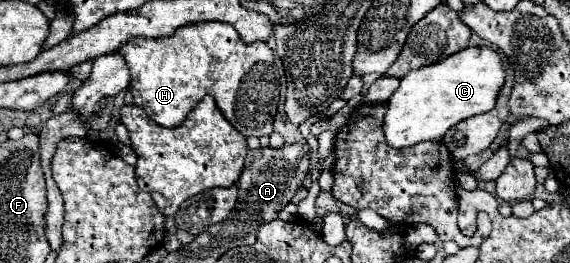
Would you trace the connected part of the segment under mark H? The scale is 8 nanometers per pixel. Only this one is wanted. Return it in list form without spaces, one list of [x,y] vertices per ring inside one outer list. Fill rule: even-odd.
[[[202,22],[202,26],[184,26],[174,34],[174,38],[134,38],[118,50],[132,72],[130,90],[136,106],[140,106],[156,124],[164,128],[180,126],[188,112],[202,100],[202,96],[210,94],[216,100],[216,106],[224,114],[224,118],[244,136],[270,136],[274,132],[274,116],[278,108],[278,68],[274,64],[274,54],[266,42],[244,44],[238,38],[238,32],[230,24],[222,22]]]

